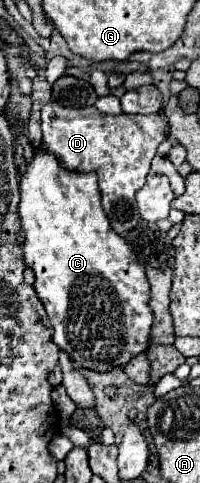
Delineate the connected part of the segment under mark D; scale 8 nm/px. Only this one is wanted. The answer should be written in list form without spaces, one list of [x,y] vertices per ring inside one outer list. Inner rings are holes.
[[[54,101],[42,107],[42,133],[44,147],[58,157],[64,169],[70,171],[96,171],[102,207],[114,227],[116,233],[126,233],[140,223],[140,215],[136,213],[136,191],[146,183],[146,175],[150,171],[150,163],[156,155],[158,145],[164,141],[164,121],[166,121],[166,137],[168,137],[168,119],[164,113],[156,115],[102,115],[96,107],[72,109],[62,107]]]

